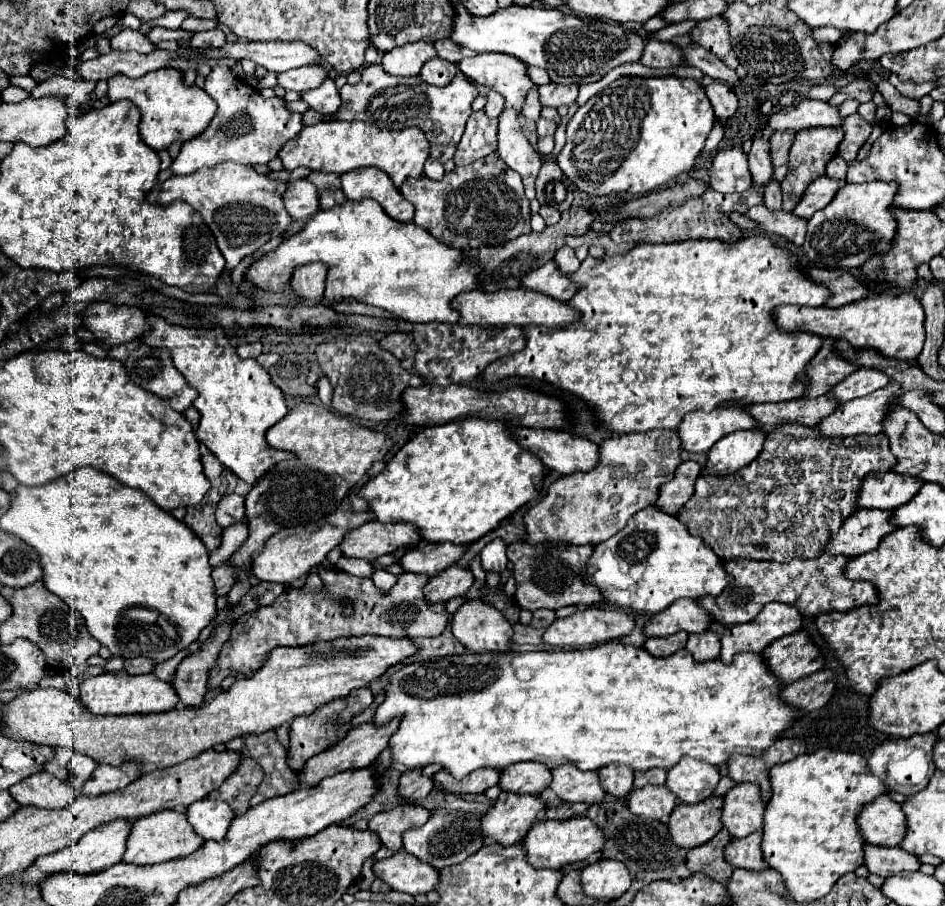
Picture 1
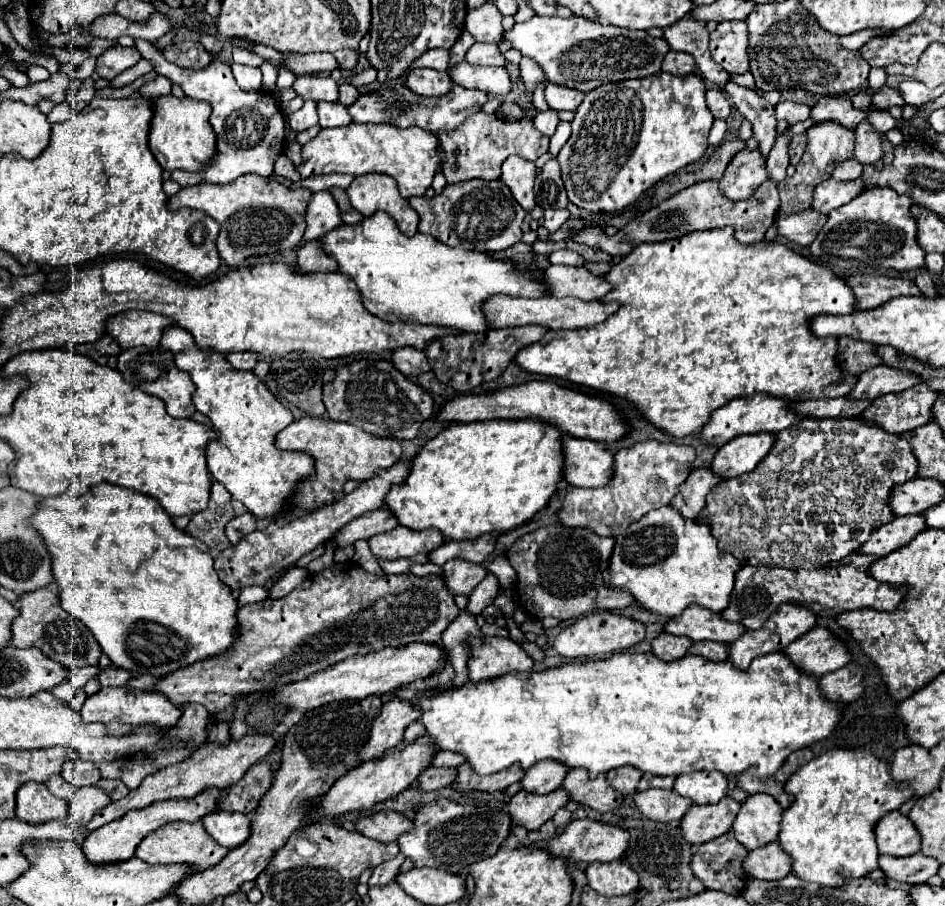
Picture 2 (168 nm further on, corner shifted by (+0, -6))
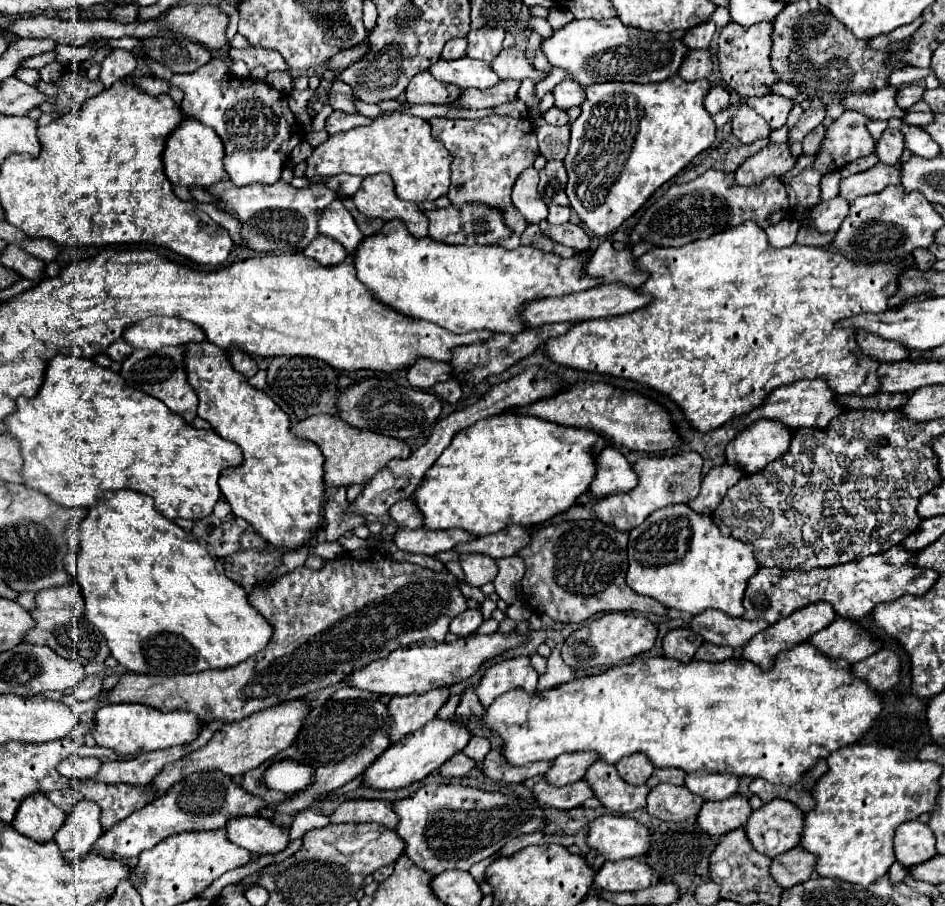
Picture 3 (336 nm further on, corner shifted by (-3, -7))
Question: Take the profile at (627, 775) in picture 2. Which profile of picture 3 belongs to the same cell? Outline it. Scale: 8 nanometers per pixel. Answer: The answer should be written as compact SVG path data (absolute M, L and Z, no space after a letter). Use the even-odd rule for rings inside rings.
M634 754L634 756L626 756L626 758L618 760L618 762L616 762L616 770L618 770L618 774L620 774L626 782L638 786L638 784L646 784L646 780L648 780L648 778L652 776L652 772L654 772L654 766L652 766L652 762L648 762L648 758L644 758L642 754Z

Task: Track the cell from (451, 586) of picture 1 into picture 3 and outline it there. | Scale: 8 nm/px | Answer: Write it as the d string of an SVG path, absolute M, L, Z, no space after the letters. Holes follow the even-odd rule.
M462 554L460 564L470 586L484 586L486 582L492 582L498 574L496 560L486 554Z

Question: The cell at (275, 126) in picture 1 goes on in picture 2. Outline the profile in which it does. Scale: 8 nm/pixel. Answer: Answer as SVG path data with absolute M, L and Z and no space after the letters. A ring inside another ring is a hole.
M137 39L135 47L139 49L141 57L153 61L159 75L165 75L171 79L171 83L181 85L185 89L185 95L189 95L191 99L207 101L213 107L209 121L215 127L217 153L213 155L213 161L209 161L209 169L201 169L201 177L205 183L231 183L245 173L257 173L261 177L269 177L273 173L275 157L285 147L285 121L281 111L275 107L271 93L241 91L235 83L231 67L221 61L213 61L205 69L193 71L165 61L165 57L157 53L157 49L149 41Z

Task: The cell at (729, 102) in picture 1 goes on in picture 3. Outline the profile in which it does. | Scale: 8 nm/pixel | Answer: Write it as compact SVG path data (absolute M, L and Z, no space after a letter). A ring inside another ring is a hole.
M712 86L710 92L708 92L708 96L704 98L704 106L706 106L706 110L710 114L716 114L716 112L724 110L728 104L730 104L730 94L722 86Z

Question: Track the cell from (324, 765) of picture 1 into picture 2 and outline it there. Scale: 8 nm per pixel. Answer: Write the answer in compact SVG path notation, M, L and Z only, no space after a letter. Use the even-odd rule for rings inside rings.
M399 699L387 701L379 717L371 725L369 741L361 747L359 759L371 761L381 757L387 749L395 747L403 739L405 727L419 717L421 717L421 711L417 711L409 701L399 701Z

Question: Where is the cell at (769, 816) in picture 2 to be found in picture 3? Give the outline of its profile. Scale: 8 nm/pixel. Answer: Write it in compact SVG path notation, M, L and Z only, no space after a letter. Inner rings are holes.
M772 800L772 802L764 804L760 810L754 810L746 822L746 834L752 842L752 846L760 854L766 854L770 858L800 846L802 828L804 828L804 812L786 800Z

